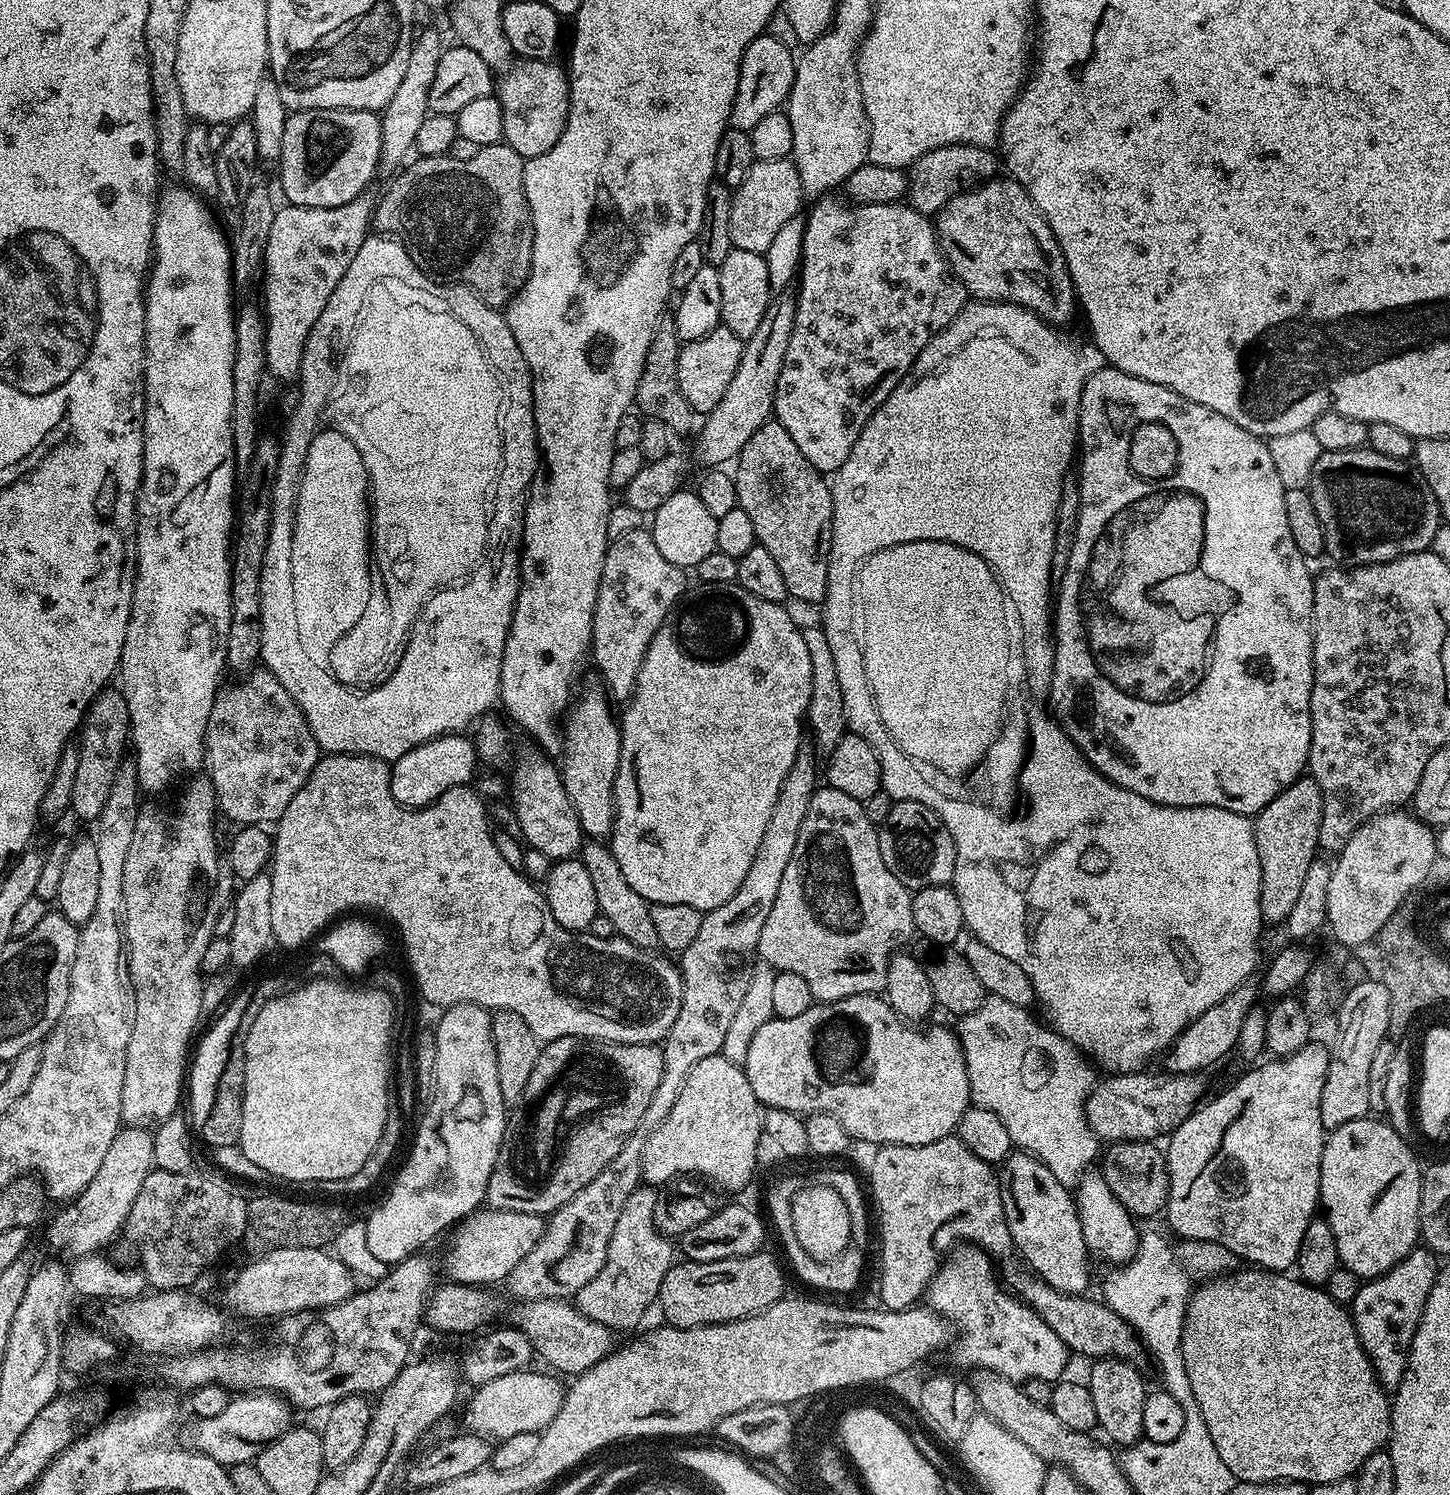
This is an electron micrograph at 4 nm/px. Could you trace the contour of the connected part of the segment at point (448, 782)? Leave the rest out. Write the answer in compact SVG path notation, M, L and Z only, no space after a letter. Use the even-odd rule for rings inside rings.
M452 733L427 740L407 751L402 758L391 763L391 796L404 808L425 808L437 800L446 790L469 785L480 759L475 743L467 735Z

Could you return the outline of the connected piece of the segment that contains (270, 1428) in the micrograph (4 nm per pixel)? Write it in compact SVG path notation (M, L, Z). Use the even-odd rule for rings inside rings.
M248 1390L233 1395L222 1414L193 1419L193 1424L185 1432L183 1429L182 1440L187 1447L214 1458L214 1462L219 1464L246 1464L255 1461L264 1445L277 1440L293 1427L292 1412L293 1405L277 1393Z

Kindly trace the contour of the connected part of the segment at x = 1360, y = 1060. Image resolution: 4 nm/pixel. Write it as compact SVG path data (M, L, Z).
M1364 978L1347 990L1349 992L1345 994L1344 1001L1340 1004L1340 1017L1336 1020L1336 1041L1330 1044L1328 1053L1326 1086L1322 1086L1322 1126L1325 1130L1346 1126L1346 1122L1363 1120L1369 1115L1372 1108L1370 1066L1374 1063L1374 1054L1386 1039L1390 1026L1390 995L1382 980Z

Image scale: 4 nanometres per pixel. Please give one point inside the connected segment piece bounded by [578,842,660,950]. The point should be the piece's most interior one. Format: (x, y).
(629, 913)

